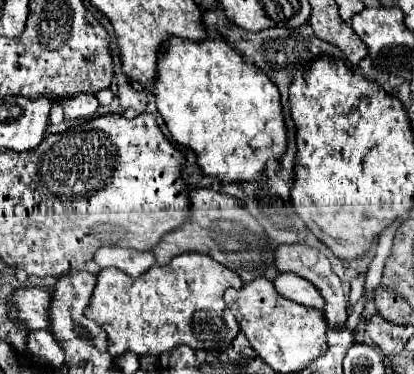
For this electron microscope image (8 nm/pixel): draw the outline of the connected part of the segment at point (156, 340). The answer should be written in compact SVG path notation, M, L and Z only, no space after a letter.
M193 251L173 257L163 267L153 265L137 279L117 267L107 267L97 273L97 285L85 315L107 331L113 357L125 351L161 355L181 343L193 349L225 349L239 333L233 313L229 309L225 313L223 291L229 283L243 285L235 271Z

